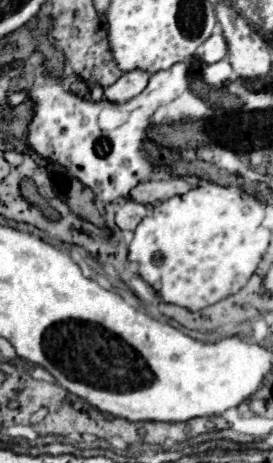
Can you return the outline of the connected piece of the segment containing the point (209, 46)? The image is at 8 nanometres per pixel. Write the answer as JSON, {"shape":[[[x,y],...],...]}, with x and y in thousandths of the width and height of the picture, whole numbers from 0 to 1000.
{"shape":[[[784,69],[755,91],[747,91],[747,121],[740,130],[755,138],[784,138],[806,134],[835,121],[835,95],[821,86],[821,78],[806,69]]]}

